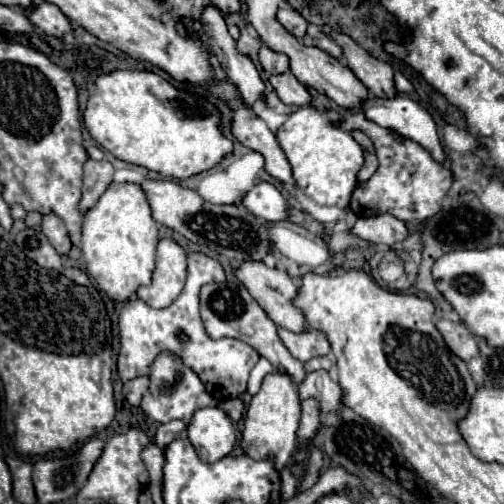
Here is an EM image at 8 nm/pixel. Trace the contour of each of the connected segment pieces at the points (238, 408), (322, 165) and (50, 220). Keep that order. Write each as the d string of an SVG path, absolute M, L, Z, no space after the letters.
M226 399L226 401L222 401L218 407L220 407L234 423L238 423L238 421L244 417L244 409L246 409L246 405L242 403L242 399Z
M312 105L298 107L288 121L278 129L276 139L284 149L290 165L296 187L312 197L318 205L336 205L346 209L352 197L352 191L358 183L356 175L364 165L364 151L352 139L348 131L340 127L344 115L338 107L330 109L316 109Z
M54 213L44 215L42 231L50 239L50 243L56 247L56 251L60 251L62 255L70 251L72 243L70 243L70 237L68 237L68 229L66 229L64 221L58 215L54 215Z

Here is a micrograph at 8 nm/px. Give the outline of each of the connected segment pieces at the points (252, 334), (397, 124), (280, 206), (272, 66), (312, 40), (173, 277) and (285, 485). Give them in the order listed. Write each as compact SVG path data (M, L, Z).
M224 281L224 283L208 283L200 289L200 313L204 327L212 339L220 337L234 337L250 347L254 347L262 357L266 357L276 371L290 373L296 383L302 383L306 371L304 365L290 355L290 351L284 347L284 343L278 337L278 329L272 319L264 313L264 309L252 299L252 295L246 291L246 287L238 285L236 281Z
M370 97L368 101L364 101L362 113L364 113L370 121L378 123L380 127L392 129L392 131L396 131L398 135L402 135L402 137L406 137L406 139L410 139L410 141L422 145L422 147L432 155L434 161L444 163L444 161L448 159L448 153L444 151L442 139L438 137L438 127L436 127L436 123L434 123L432 115L430 115L420 103L416 103L414 99L410 99L410 97L392 97L392 99Z
M272 183L254 185L254 189L246 193L242 203L250 209L250 213L266 221L286 221L290 217L288 201Z
M262 45L258 57L260 57L260 63L262 63L266 73L284 73L284 71L288 71L288 57L284 53L272 51L270 47Z
M310 31L310 33L306 33L306 35L302 37L302 43L304 43L304 45L314 45L314 47L326 51L326 53L332 55L332 57L342 59L342 49L340 49L340 45L338 45L330 35L326 35L324 31Z
M162 239L156 249L156 267L152 283L138 289L138 297L150 307L168 307L182 291L186 281L186 253L172 241Z
M286 467L284 471L280 471L280 481L282 481L282 489L280 489L280 495L282 495L282 501L288 501L296 495L296 479L294 475L290 473L290 469Z

